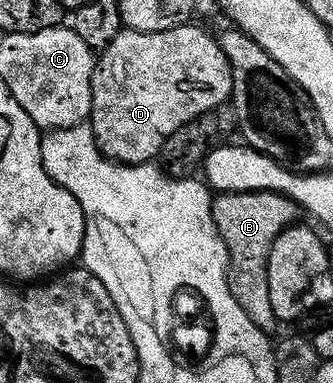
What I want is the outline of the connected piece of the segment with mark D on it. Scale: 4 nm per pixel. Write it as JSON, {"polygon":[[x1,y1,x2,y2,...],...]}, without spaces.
{"polygon":[[185,24,178,28,170,28,166,32,138,32,137,30,121,29,114,40,105,50,99,51,92,68,92,112,90,125,94,132,94,140,98,144,101,154,111,158,113,162,127,162,129,166,137,166,139,162,152,162,159,155,161,148,173,132,178,132,182,124,202,116,202,112,210,112,210,108,225,105,232,97,232,69,226,60,226,52,222,52,219,41,212,38,197,24]]}

